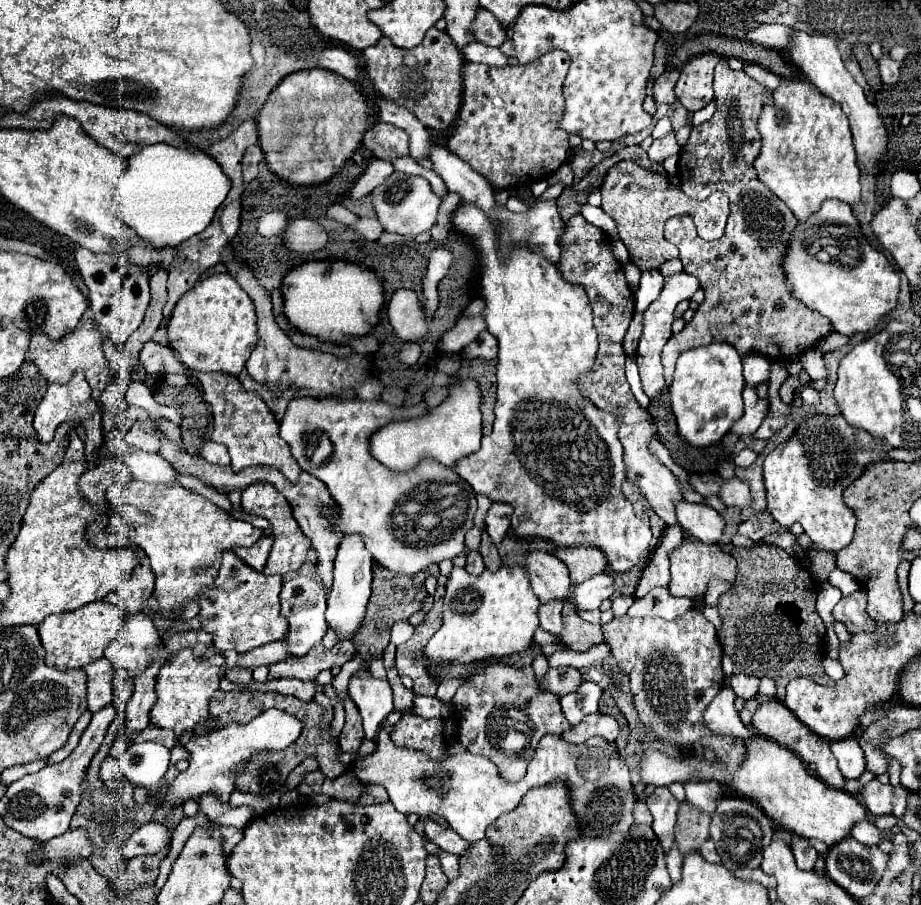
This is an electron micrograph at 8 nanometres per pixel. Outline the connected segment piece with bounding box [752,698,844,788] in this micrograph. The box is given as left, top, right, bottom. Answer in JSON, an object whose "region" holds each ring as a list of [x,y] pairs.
{"region":[[[772,698],[772,700],[762,702],[760,708],[756,710],[754,718],[752,718],[752,726],[754,726],[754,730],[756,730],[760,736],[766,736],[766,738],[778,742],[780,746],[784,746],[784,748],[796,752],[804,762],[816,764],[816,770],[818,770],[820,780],[826,782],[828,786],[832,786],[832,788],[842,788],[842,786],[844,786],[844,776],[842,776],[840,770],[838,770],[836,758],[834,758],[834,754],[830,752],[828,742],[826,742],[822,736],[818,736],[816,732],[812,732],[808,726],[804,726],[780,700]]]}

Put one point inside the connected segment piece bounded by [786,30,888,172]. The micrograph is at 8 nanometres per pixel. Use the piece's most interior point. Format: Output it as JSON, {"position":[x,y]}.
{"position":[817,57]}

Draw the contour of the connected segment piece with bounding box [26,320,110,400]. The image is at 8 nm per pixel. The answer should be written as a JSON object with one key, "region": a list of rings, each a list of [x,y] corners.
{"region":[[[82,320],[74,332],[70,332],[68,336],[64,336],[60,340],[50,340],[44,334],[34,334],[26,358],[30,358],[36,364],[36,368],[48,380],[48,384],[54,384],[54,382],[66,384],[74,376],[74,372],[82,370],[86,374],[90,388],[92,388],[94,400],[98,400],[98,396],[110,384],[110,366],[108,366],[104,352],[102,352],[102,330],[96,322],[90,322],[90,320],[88,322]]]}

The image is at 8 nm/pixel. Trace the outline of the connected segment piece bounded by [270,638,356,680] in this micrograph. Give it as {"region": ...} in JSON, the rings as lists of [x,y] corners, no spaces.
{"region":[[[342,640],[336,648],[326,650],[324,646],[314,646],[302,658],[290,658],[288,662],[278,662],[270,666],[270,678],[298,678],[298,680],[314,680],[314,676],[322,670],[330,670],[334,666],[342,666],[356,656],[352,640]]]}

